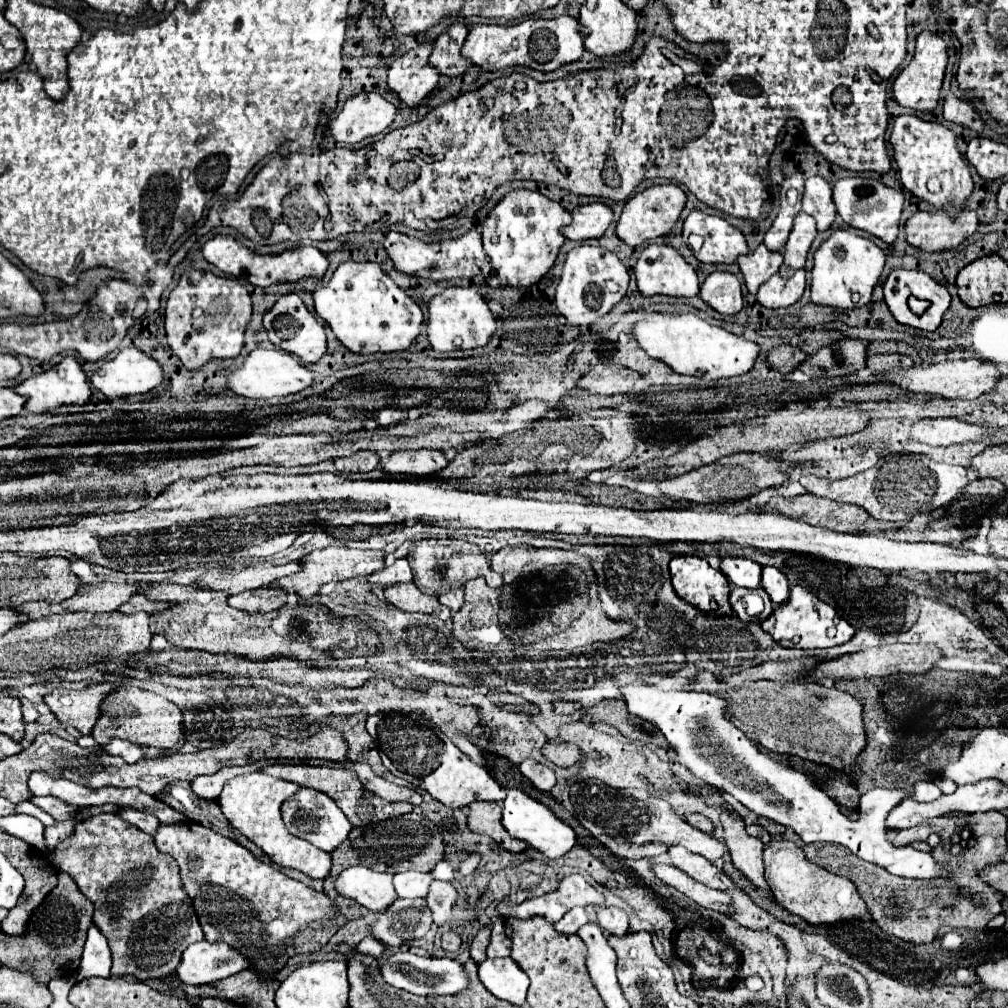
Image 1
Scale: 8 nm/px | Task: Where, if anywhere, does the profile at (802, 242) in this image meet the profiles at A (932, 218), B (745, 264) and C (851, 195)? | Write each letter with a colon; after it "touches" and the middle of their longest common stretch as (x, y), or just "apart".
A: apart
B: touches (782, 261)
C: apart

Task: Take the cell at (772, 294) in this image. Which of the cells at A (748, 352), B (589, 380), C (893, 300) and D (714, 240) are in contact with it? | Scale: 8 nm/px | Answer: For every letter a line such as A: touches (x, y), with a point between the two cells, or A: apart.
A: apart
B: apart
C: apart
D: apart

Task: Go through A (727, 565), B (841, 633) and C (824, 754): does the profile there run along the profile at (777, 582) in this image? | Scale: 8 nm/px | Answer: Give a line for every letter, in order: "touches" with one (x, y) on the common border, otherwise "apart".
A: touches (760, 574)
B: touches (787, 596)
C: apart

